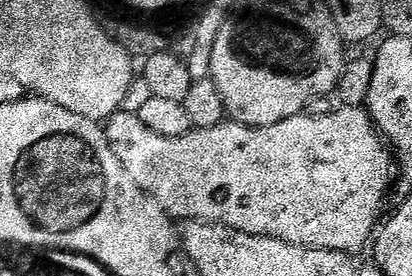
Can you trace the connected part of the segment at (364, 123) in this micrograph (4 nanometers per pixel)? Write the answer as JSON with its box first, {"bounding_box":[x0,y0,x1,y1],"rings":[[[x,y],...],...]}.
{"bounding_box":[104,108,392,256],"rings":[[[122,108],[109,115],[104,126],[108,144],[120,156],[120,164],[124,164],[124,172],[128,172],[128,176],[132,176],[132,180],[136,180],[139,188],[145,194],[149,194],[170,215],[171,219],[217,222],[219,226],[230,226],[233,230],[244,230],[249,234],[260,236],[272,236],[302,246],[317,246],[319,250],[340,250],[343,254],[351,256],[357,255],[357,250],[362,250],[365,246],[367,249],[371,245],[379,229],[380,219],[383,217],[382,201],[385,200],[386,193],[392,190],[392,174],[390,178],[390,162],[386,159],[387,147],[365,109],[338,108],[335,114],[301,112],[282,118],[279,122],[265,124],[224,120],[212,128],[191,128],[184,136],[162,136],[160,132],[152,132],[152,128],[148,128],[148,124],[144,124],[144,120],[137,113],[129,114],[127,110]]]}

